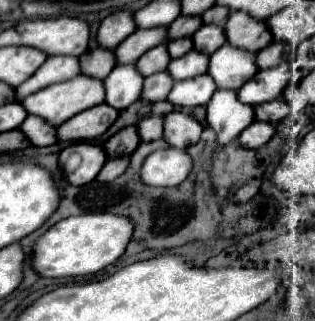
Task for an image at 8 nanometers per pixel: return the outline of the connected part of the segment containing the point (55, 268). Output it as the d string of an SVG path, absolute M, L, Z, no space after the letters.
M109 212L69 216L51 226L45 234L35 240L31 266L41 278L69 278L95 274L105 266L113 264L125 252L131 234L133 224L123 216L115 216Z

